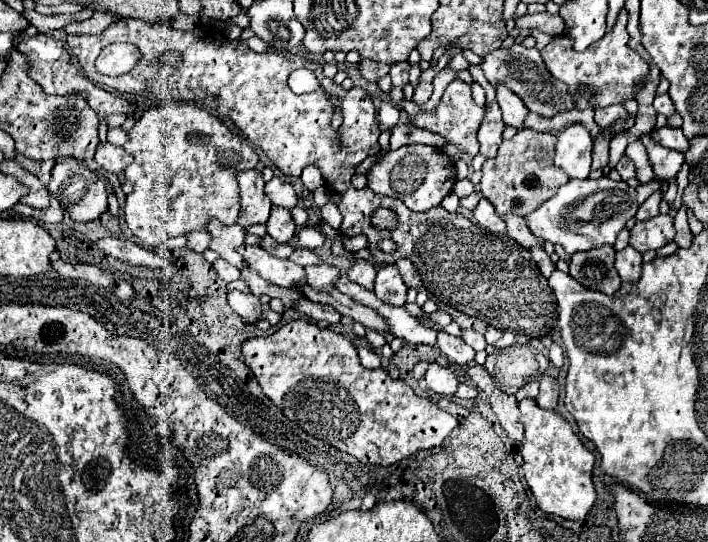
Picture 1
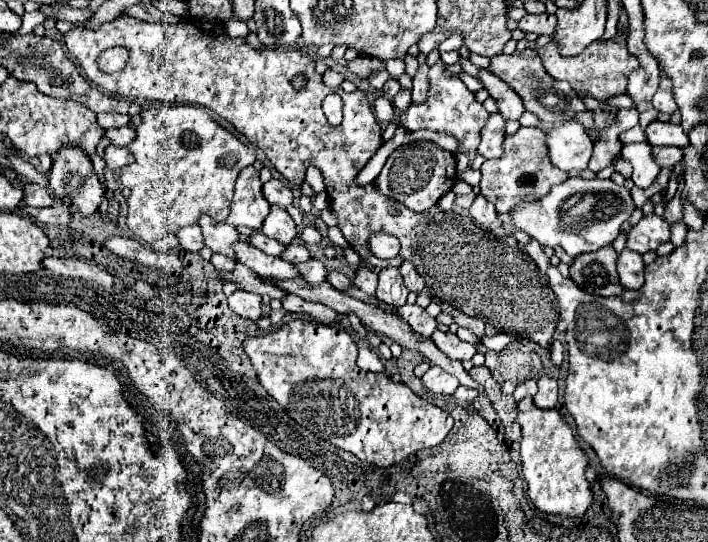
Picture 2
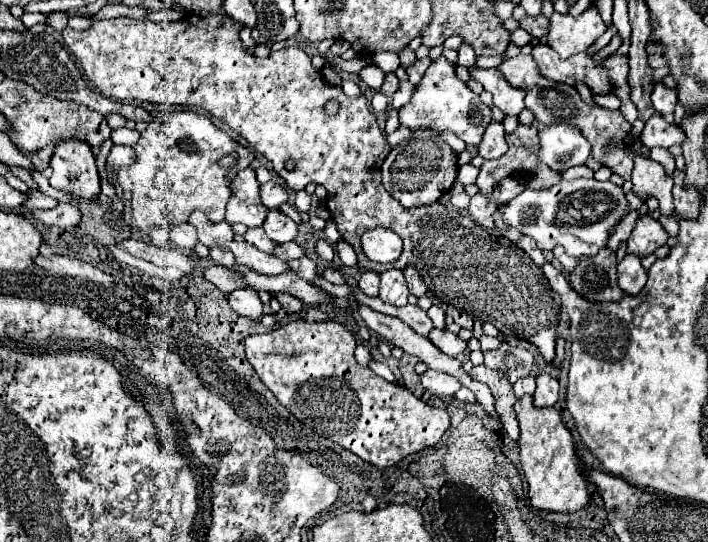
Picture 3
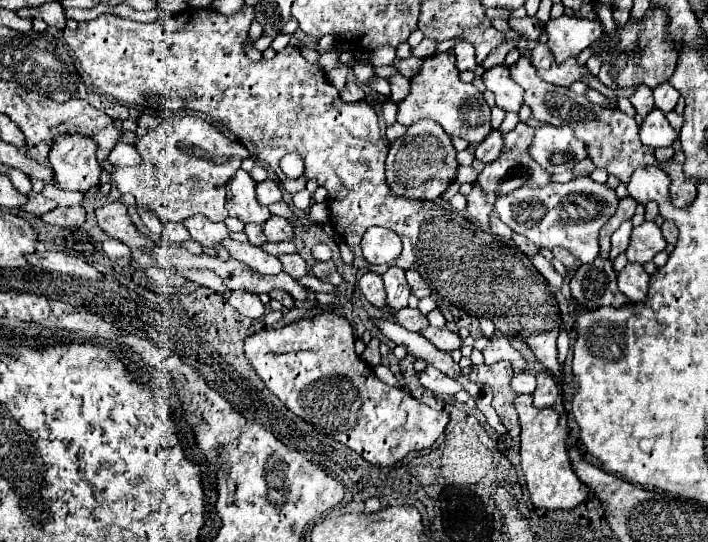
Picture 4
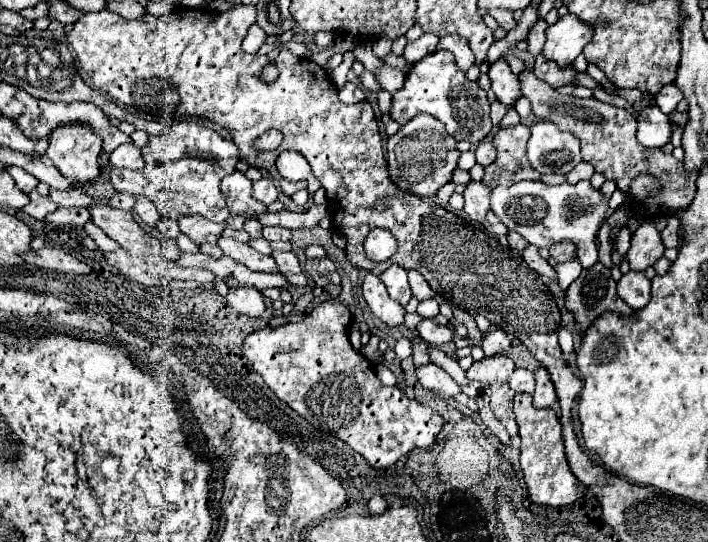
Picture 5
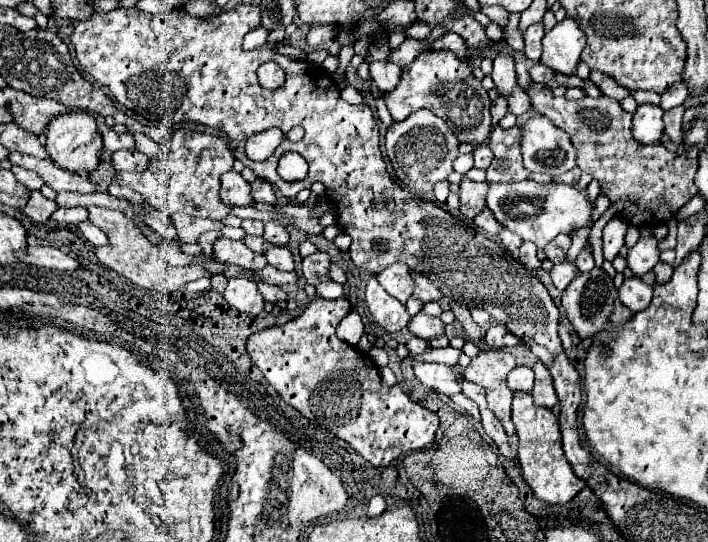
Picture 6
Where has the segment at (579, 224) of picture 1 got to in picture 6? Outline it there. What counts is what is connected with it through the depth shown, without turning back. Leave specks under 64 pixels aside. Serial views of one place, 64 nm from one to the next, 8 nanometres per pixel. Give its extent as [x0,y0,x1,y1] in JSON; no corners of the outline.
[486,180,594,272]

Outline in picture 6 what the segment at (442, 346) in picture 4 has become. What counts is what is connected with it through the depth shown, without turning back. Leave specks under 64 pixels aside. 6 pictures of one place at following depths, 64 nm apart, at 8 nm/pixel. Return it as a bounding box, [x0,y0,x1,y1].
[408,312,444,340]

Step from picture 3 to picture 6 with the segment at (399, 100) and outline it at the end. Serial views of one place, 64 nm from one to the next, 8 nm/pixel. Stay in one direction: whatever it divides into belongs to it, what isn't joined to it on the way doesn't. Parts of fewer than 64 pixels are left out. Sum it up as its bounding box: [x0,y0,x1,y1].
[370,62,402,92]

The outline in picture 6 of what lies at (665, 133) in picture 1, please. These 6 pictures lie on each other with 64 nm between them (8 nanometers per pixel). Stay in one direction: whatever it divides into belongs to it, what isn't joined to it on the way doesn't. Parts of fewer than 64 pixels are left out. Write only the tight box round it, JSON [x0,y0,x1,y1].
[632,104,664,144]

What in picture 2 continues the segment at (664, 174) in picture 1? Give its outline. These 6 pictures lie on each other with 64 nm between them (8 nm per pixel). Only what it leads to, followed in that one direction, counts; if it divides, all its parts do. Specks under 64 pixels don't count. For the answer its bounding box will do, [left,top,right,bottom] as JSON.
[620,124,682,168]

